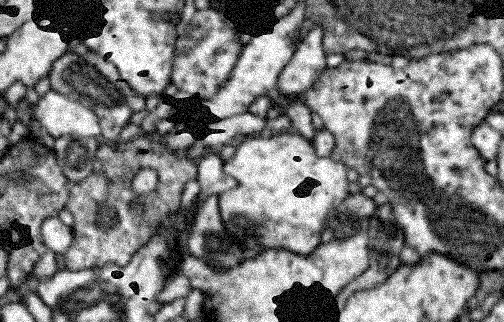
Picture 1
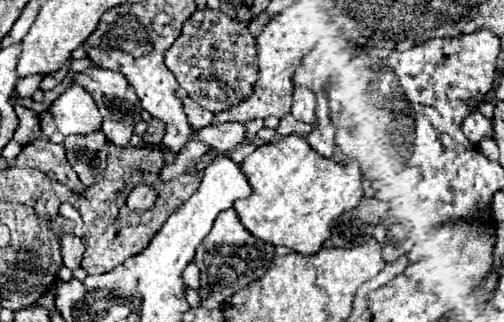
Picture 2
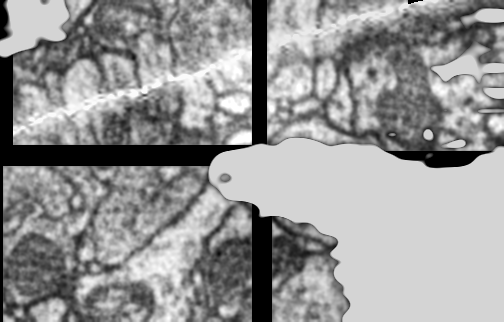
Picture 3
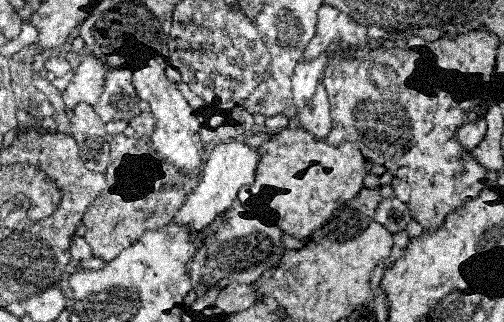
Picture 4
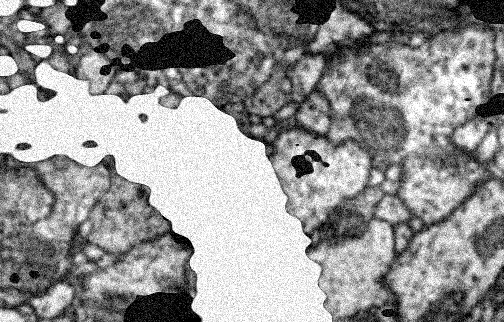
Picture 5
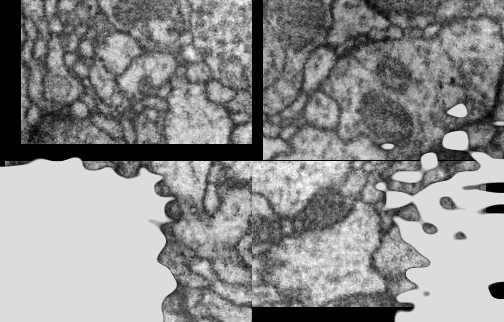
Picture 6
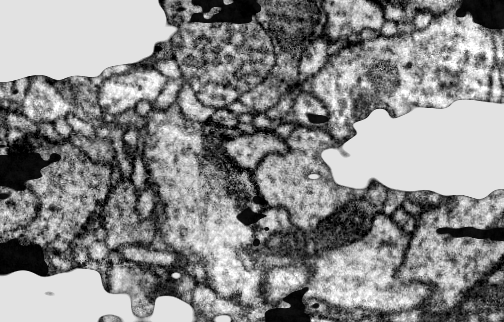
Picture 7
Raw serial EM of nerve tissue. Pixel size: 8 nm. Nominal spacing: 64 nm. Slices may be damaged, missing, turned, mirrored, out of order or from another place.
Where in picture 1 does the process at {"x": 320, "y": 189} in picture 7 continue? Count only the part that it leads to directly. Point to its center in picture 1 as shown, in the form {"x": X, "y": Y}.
{"x": 285, "y": 191}

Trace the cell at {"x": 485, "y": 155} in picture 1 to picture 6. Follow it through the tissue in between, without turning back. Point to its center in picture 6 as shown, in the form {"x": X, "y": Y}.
{"x": 476, "y": 136}

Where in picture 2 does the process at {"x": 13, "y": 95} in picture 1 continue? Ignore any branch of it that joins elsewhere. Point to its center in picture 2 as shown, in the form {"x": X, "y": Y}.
{"x": 25, "y": 88}

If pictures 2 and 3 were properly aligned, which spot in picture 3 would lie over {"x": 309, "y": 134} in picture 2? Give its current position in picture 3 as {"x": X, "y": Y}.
{"x": 328, "y": 114}

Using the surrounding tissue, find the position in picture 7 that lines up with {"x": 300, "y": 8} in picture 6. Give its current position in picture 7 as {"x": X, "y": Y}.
{"x": 290, "y": 9}

